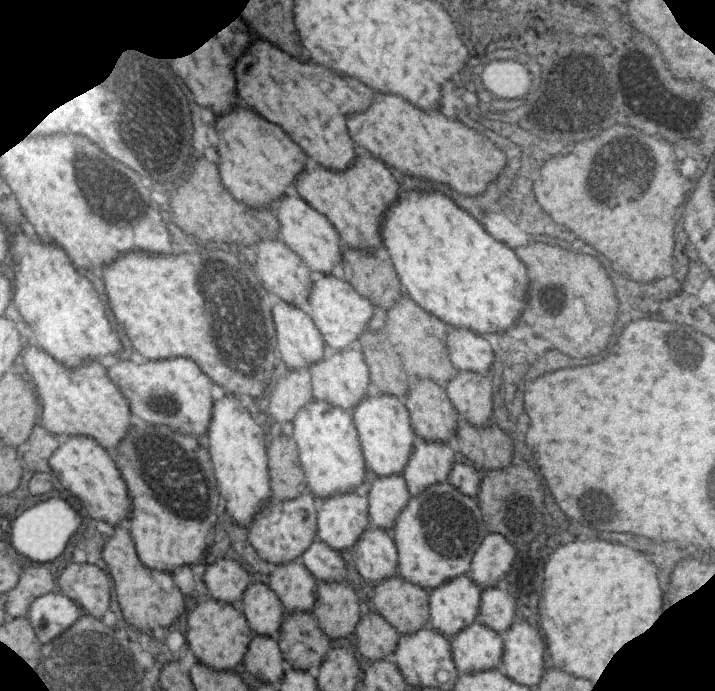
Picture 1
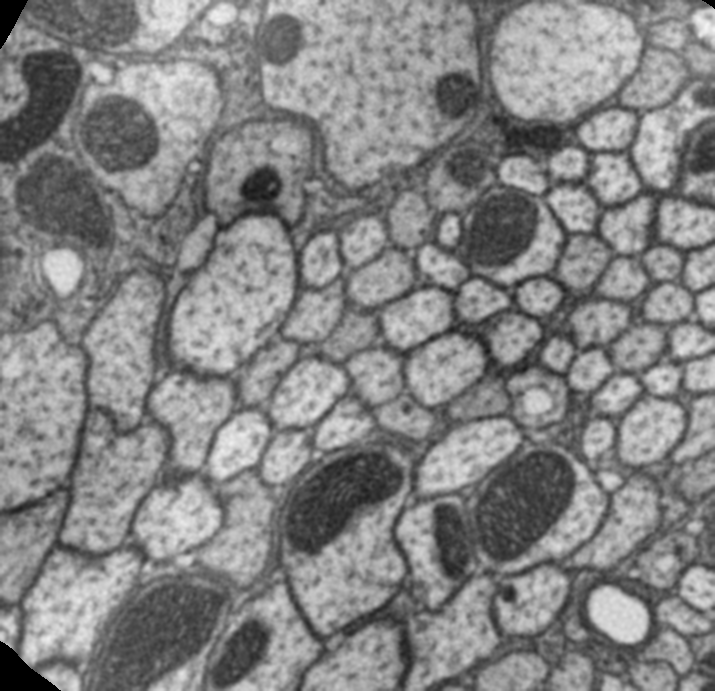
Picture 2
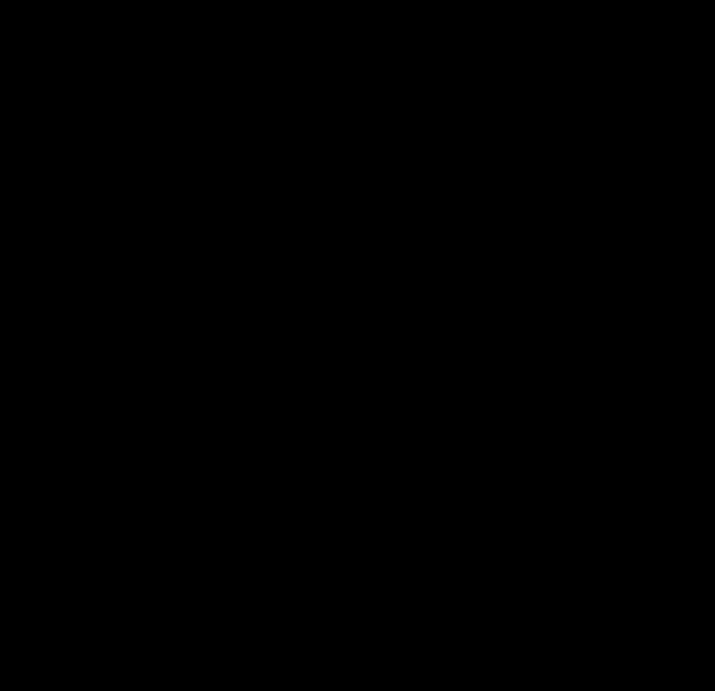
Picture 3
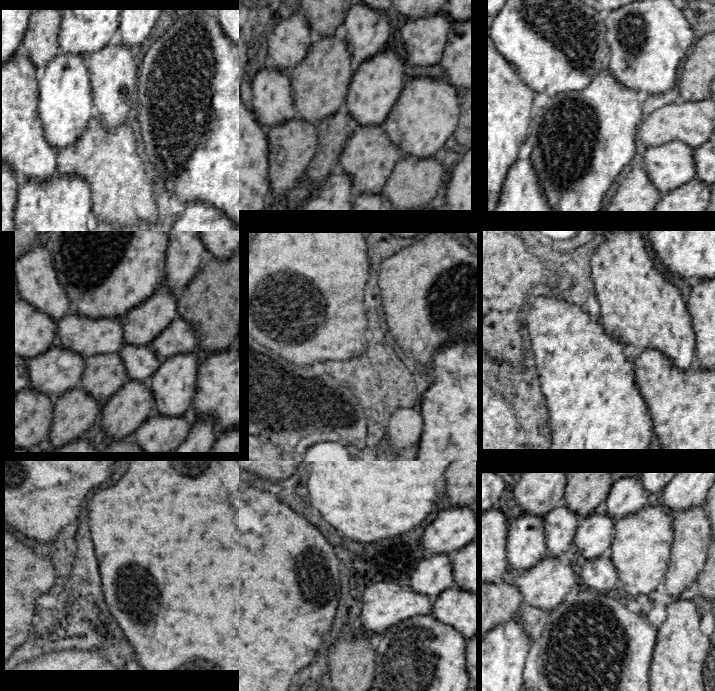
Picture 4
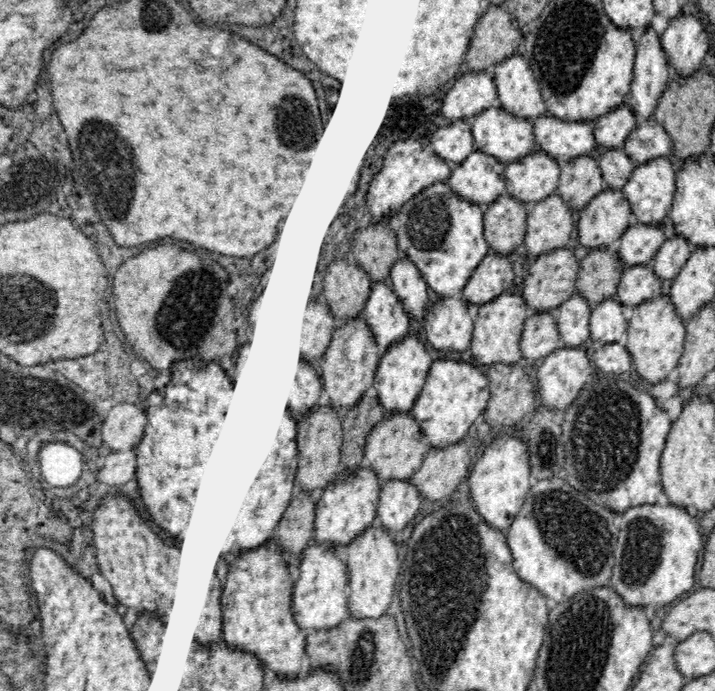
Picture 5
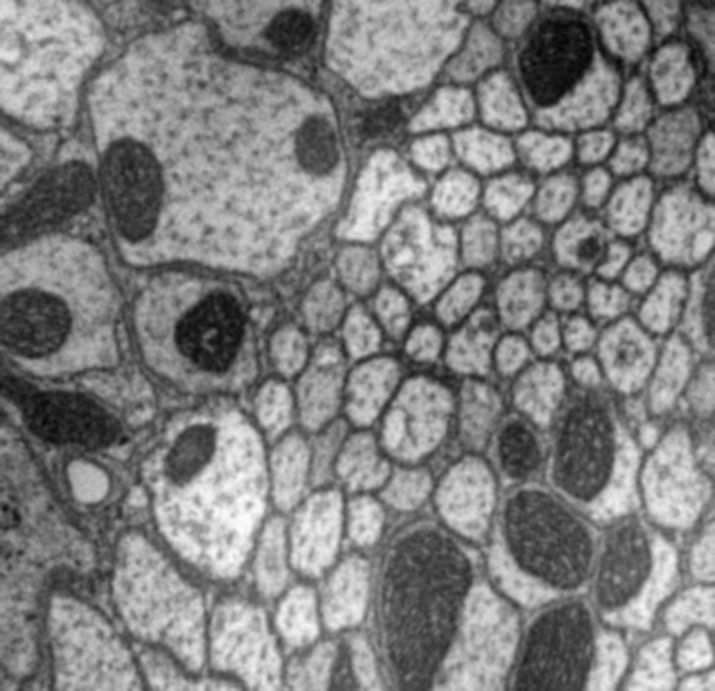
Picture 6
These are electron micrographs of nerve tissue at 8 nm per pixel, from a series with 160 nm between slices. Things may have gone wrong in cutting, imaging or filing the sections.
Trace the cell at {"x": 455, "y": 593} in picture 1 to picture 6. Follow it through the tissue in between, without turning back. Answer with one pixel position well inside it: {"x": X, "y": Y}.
{"x": 457, "y": 194}

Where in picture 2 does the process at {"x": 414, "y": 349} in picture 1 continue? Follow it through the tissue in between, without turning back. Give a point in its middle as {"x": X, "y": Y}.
{"x": 314, "y": 316}

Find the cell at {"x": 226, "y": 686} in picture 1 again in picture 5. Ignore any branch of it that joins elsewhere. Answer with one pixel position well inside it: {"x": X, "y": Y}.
{"x": 704, "y": 345}

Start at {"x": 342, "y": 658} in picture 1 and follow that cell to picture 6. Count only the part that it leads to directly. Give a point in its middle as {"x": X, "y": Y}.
{"x": 581, "y": 244}

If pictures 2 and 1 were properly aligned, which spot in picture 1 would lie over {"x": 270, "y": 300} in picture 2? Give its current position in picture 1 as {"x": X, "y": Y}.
{"x": 422, "y": 270}

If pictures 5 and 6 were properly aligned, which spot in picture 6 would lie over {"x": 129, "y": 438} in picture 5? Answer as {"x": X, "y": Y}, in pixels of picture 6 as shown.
{"x": 152, "y": 446}

